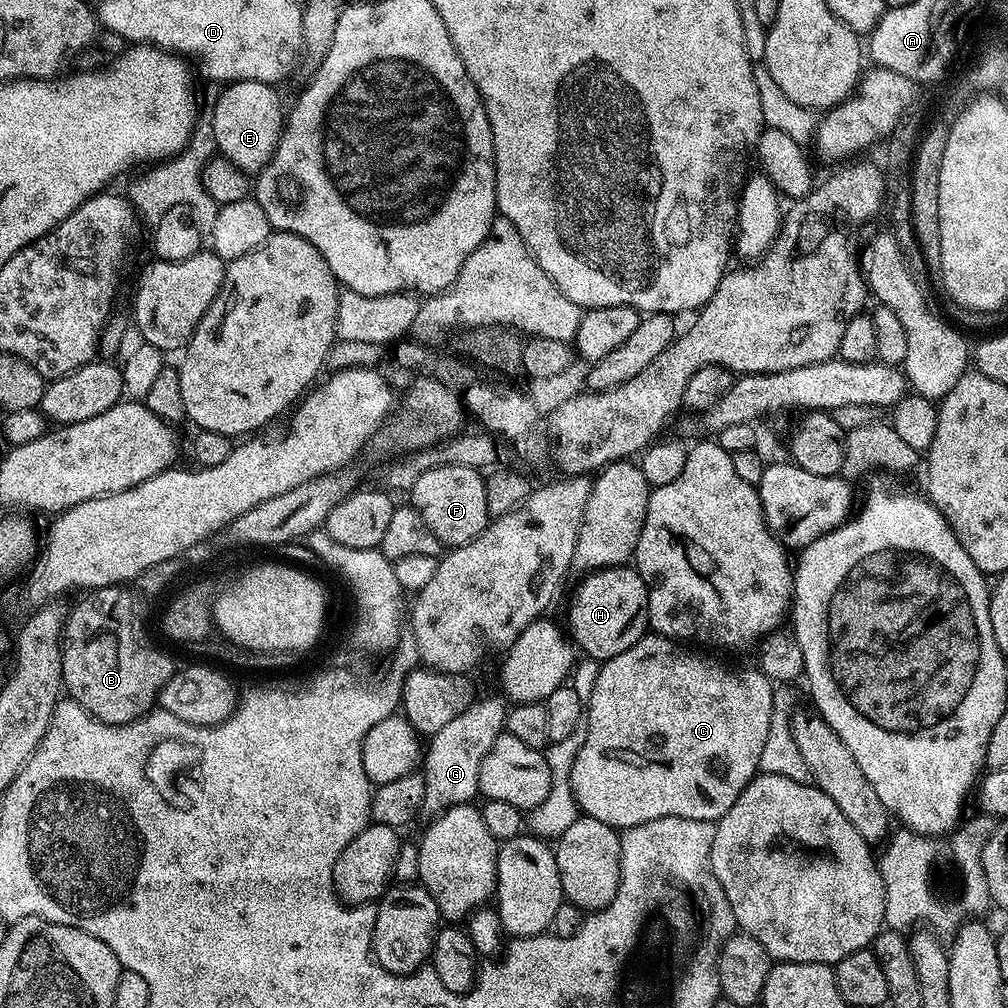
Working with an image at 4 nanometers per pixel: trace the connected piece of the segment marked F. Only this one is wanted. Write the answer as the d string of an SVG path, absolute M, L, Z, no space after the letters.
M462 465L438 466L436 469L426 470L414 482L410 491L410 504L420 515L430 534L440 540L441 545L449 549L459 548L461 544L468 544L478 538L478 534L482 534L490 523L484 481L485 477L479 468Z

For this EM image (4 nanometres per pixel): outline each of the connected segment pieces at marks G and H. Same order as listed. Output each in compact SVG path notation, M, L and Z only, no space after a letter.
M482 700L474 702L458 718L453 718L442 726L442 730L431 733L426 751L422 756L422 775L424 778L425 813L439 814L445 808L453 808L459 804L472 804L477 799L478 770L480 759L494 746L496 737L504 732L506 706L498 700Z
M632 566L601 568L589 572L576 588L568 622L572 626L571 639L583 655L603 662L630 650L649 631L648 587Z

